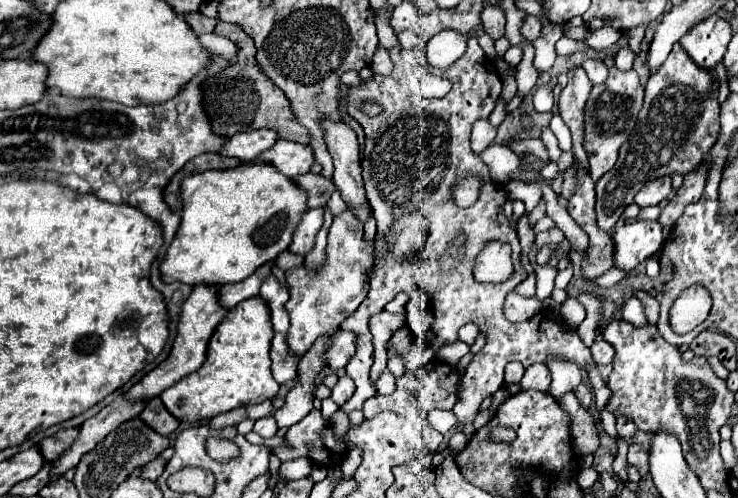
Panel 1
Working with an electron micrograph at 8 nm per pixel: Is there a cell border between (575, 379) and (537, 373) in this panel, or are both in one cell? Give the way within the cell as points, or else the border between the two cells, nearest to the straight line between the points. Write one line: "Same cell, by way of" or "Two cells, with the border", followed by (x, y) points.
Two cells, with the border (546, 363), (547, 366), (549, 366), (549, 370), (551, 370), (552, 374), (552, 382), (549, 392)

